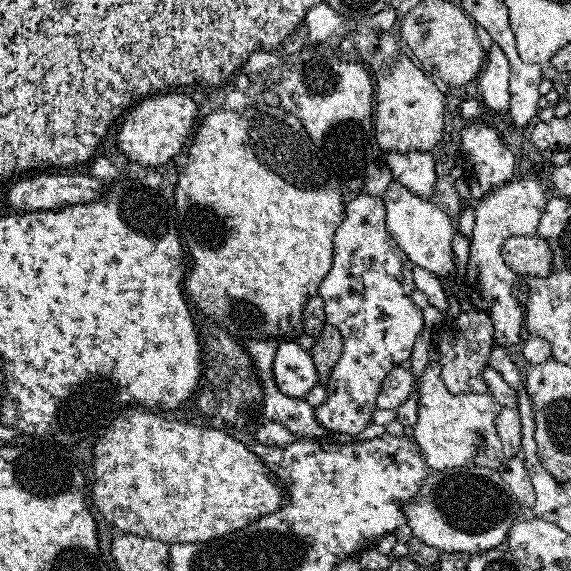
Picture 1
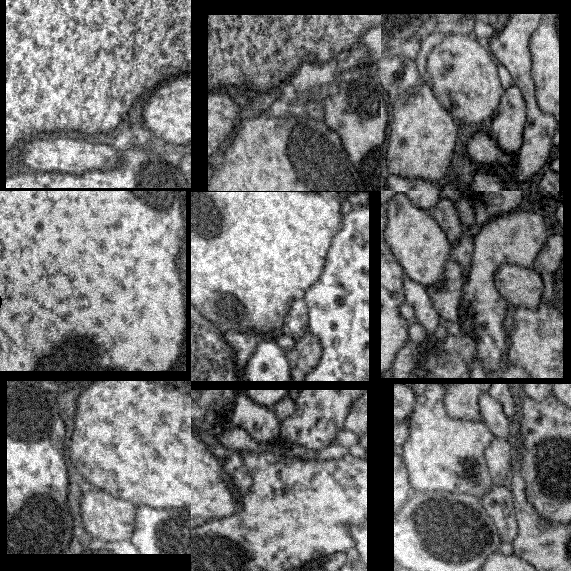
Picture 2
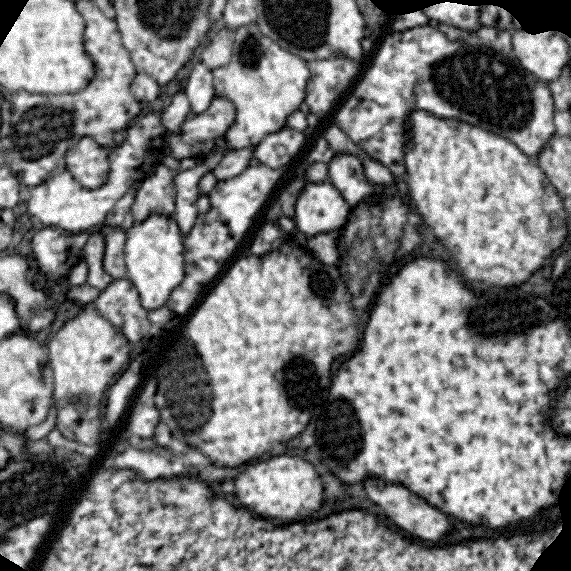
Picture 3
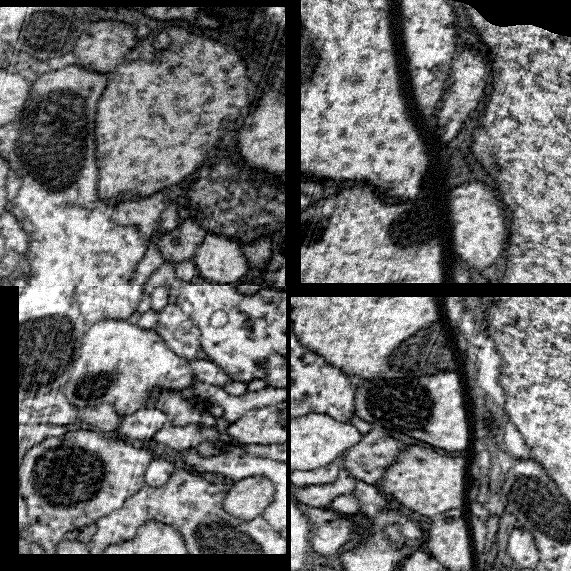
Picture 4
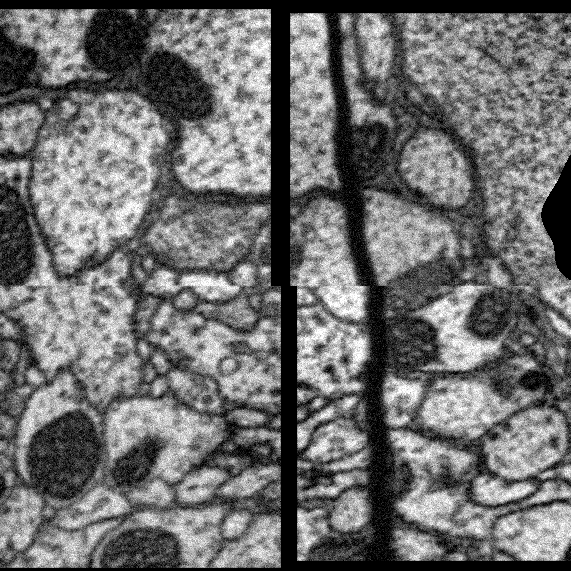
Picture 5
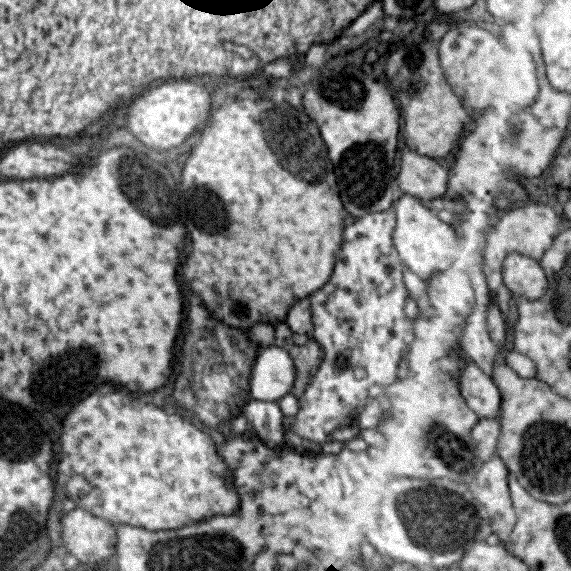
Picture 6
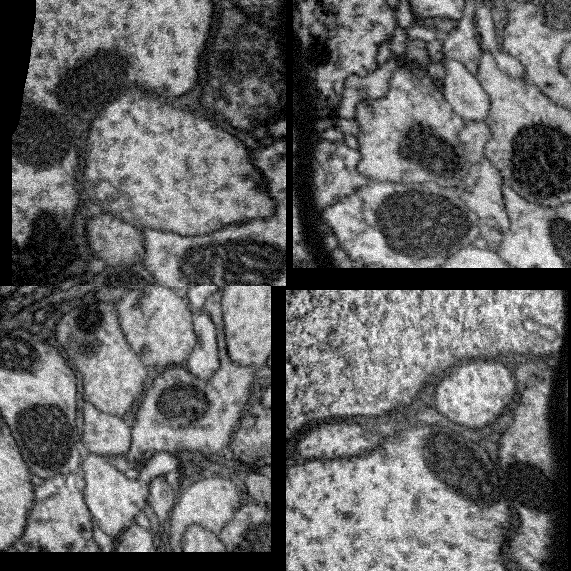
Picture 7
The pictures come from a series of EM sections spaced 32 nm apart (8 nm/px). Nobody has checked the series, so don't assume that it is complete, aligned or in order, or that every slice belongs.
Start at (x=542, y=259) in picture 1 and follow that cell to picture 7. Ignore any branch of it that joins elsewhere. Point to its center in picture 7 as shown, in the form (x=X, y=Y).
(x=201, y=547)

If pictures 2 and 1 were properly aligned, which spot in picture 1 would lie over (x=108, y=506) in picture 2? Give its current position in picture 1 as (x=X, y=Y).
(x=138, y=548)

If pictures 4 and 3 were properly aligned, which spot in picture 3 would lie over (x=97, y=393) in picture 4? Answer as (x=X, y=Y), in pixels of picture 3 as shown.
(x=242, y=57)

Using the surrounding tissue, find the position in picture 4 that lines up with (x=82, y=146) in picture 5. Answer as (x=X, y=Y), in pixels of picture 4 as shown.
(x=163, y=82)

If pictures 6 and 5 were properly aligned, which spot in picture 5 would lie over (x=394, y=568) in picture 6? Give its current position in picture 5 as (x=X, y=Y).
(x=10, y=416)

